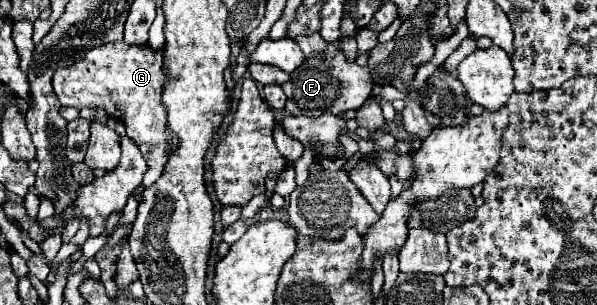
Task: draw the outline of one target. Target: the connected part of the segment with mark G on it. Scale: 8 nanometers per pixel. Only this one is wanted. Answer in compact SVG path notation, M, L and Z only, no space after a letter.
M111 42L103 48L93 48L87 58L79 58L73 66L59 68L53 74L53 90L63 106L71 108L103 108L107 116L125 124L127 136L137 144L143 158L149 164L143 186L149 188L159 180L169 154L177 150L177 136L167 128L165 106L161 102L161 90L165 86L163 50L145 46L129 46L125 42Z

